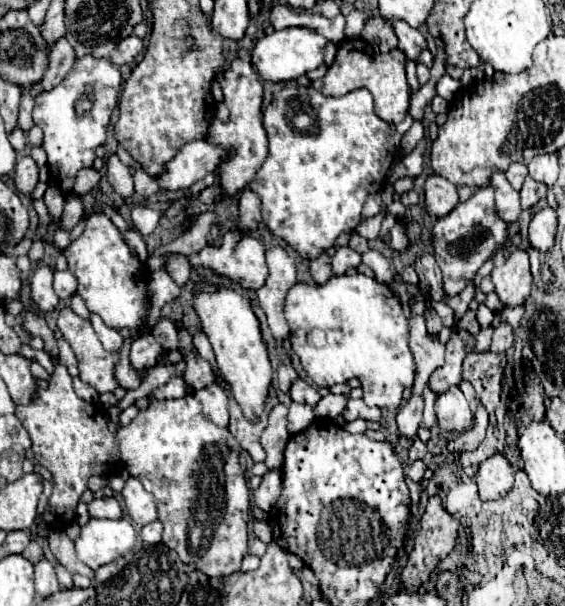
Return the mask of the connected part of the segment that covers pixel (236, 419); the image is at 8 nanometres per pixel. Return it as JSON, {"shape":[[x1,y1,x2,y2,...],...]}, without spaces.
{"shape":[[213,369,213,375,215,375,215,381,227,391,229,413,231,413,231,421,229,421,229,427,227,427,227,429,229,429,231,435,239,441,241,449,245,449,245,451,251,455,251,459,253,459,255,463,257,463,257,461,263,461,263,459,265,459,265,451,263,451,263,447,259,445,259,437,261,437,263,427,265,427,265,423,267,423,267,413,273,409,273,405,277,403,277,399,275,399,275,397,269,397,267,403,265,403,263,415,261,415,257,421,251,423,251,421,247,421,245,415,241,413,237,401,235,401,233,395,231,395,231,389,229,389,227,381,223,379,223,375,219,373,219,369]]}

